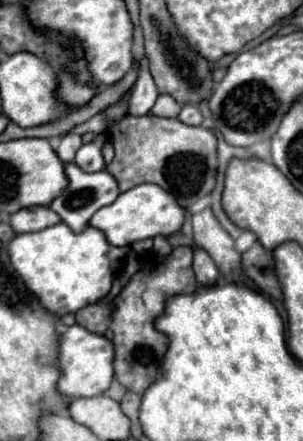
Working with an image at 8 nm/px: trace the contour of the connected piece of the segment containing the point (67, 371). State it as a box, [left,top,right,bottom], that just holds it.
[58,325,114,399]

